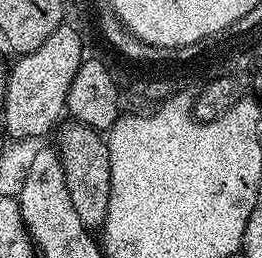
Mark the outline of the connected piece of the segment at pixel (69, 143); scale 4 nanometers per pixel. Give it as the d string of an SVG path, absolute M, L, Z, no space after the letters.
M68 122L68 127L60 126L57 150L65 169L65 185L69 189L69 201L77 209L77 217L88 229L102 228L109 209L109 189L111 188L111 166L107 140L100 132L80 123Z

